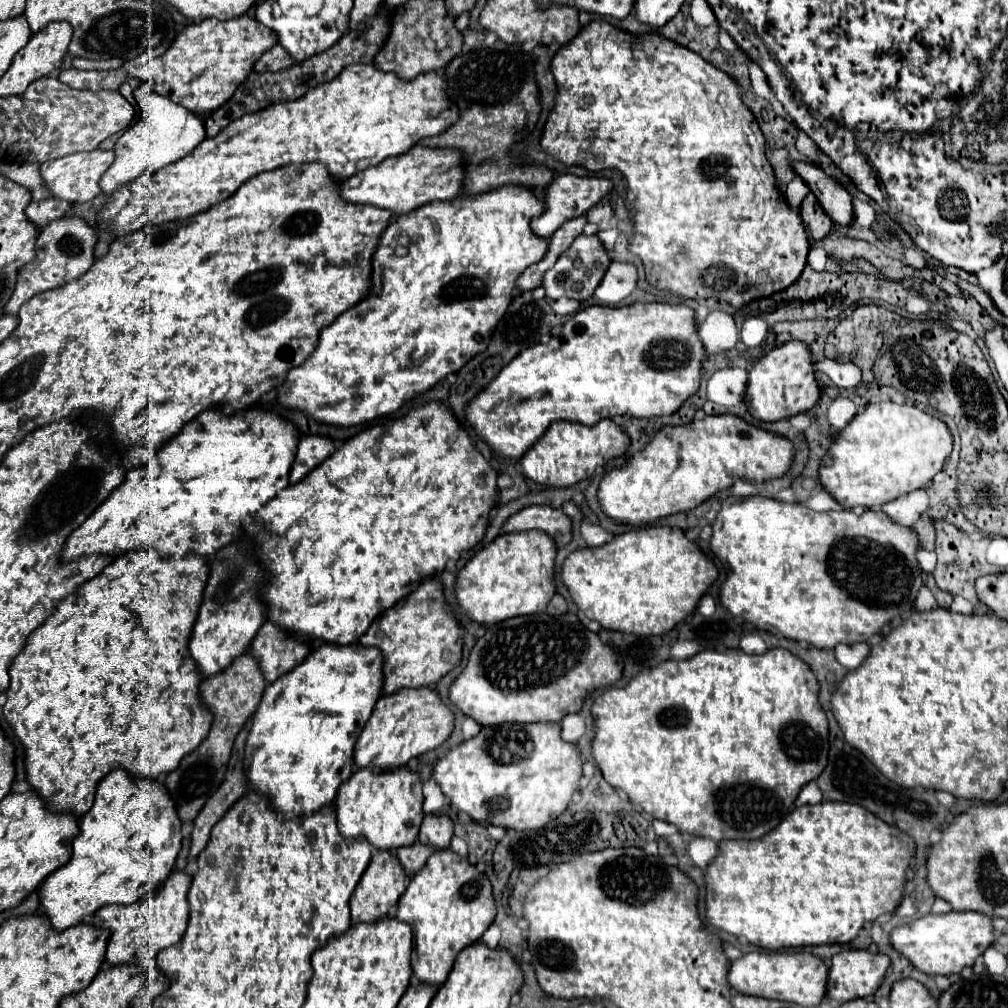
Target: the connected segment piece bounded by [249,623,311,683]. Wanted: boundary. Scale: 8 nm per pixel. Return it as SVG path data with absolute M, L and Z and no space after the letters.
M263 623L263 627L257 631L249 647L249 653L257 659L267 683L273 683L281 675L289 673L309 655L309 651L309 643L303 645L299 641L287 641L287 637L283 637L275 625L267 623Z

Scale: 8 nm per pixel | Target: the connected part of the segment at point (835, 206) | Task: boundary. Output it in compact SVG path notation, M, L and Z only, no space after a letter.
M793 161L791 163L795 173L807 183L811 193L817 197L823 211L833 219L833 223L849 225L853 221L851 213L851 195L847 193L841 183L837 183L833 177L823 173L819 167L807 161Z

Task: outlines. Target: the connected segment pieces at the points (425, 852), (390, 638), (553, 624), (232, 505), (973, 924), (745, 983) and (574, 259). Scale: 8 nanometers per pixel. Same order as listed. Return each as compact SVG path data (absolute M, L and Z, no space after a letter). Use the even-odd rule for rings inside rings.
M415 841L415 845L411 845L407 849L397 849L395 855L397 855L399 863L403 865L405 873L411 877L411 875L415 875L417 871L421 871L425 867L425 863L427 863L427 859L431 857L433 851L435 849L431 849L429 845L423 845L423 843Z
M431 579L431 581L425 581L423 585L419 585L419 589L413 591L411 595L403 597L395 607L391 607L379 619L375 619L371 629L359 639L359 645L363 645L363 647L379 647L381 649L381 655L383 655L383 679L385 679L383 681L383 693L389 695L389 693L395 693L399 689L419 689L419 687L435 685L445 673L449 673L453 667L459 665L463 637L461 637L461 629L459 629L455 617L451 615L451 611L445 605L441 583ZM377 631L381 631L383 637L377 637Z
M565 613L565 615L559 615L559 617L551 617L551 615L525 615L525 617L513 617L513 619L507 619L507 621L501 621L501 623L495 623L491 625L491 629L481 637L477 639L477 643L473 645L471 653L469 653L469 659L467 659L467 665L463 669L463 673L451 683L449 687L449 699L451 703L455 703L459 707L459 711L463 711L463 715L475 719L479 725L497 725L497 723L531 723L531 721L561 721L565 717L565 713L577 713L585 701L585 697L595 691L595 689L601 689L601 687L609 687L613 685L615 681L621 679L621 661L617 659L613 647L605 645L597 633L583 633L581 627L579 627L579 619L577 619L577 613Z
M249 409L235 413L235 417L219 417L219 413L203 413L195 421L187 423L179 435L175 435L159 453L141 469L133 469L125 475L125 481L77 527L65 547L61 561L77 561L89 555L121 557L129 551L153 547L163 557L183 557L197 553L201 557L215 557L217 551L235 541L239 525L271 501L281 489L289 485L291 461L295 459L297 429L281 417Z
M949 911L943 915L923 915L909 925L899 925L889 933L889 943L903 957L907 957L915 969L927 975L953 975L963 967L971 967L973 961L993 943L991 919L975 911Z
M753 951L729 967L729 985L743 995L755 995L777 1001L791 1001L805 1007L815 1007L823 999L823 981L827 981L827 965L811 953L765 953Z
M579 235L571 247L557 259L555 267L549 269L545 275L543 275L543 281L541 281L541 287L545 289L545 295L547 299L559 299L559 297L569 297L569 299L577 299L577 301L587 301L591 299L595 287L599 285L599 281L603 279L603 273L607 271L611 259L607 255L607 251L603 249L603 245L599 243L599 239L595 235L591 237L585 237L585 235Z

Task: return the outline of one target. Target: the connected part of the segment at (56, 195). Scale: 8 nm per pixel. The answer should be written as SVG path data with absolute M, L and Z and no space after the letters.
M95 149L89 153L71 153L67 157L47 161L41 165L39 171L41 171L43 185L47 187L47 191L51 193L53 199L63 199L69 203L87 203L101 193L99 179L103 175L103 171L107 169L107 165L111 165L111 161L113 161L113 151Z

